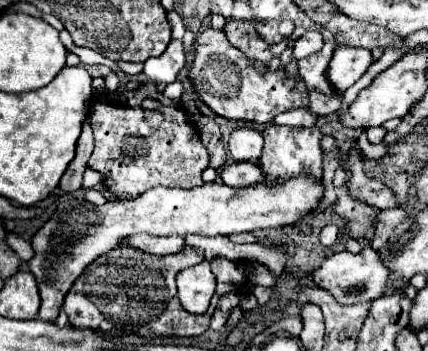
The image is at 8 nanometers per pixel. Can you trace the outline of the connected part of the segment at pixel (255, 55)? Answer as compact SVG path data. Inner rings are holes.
M228 21L224 31L234 47L256 61L270 63L288 47L288 39L274 45L264 43L260 35L256 35L256 21Z

